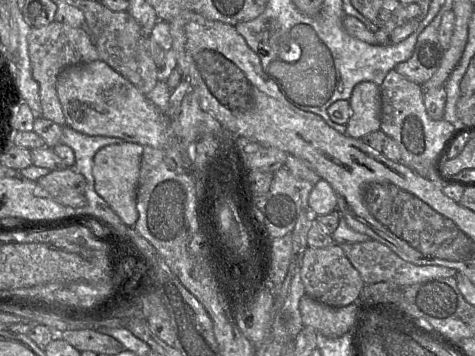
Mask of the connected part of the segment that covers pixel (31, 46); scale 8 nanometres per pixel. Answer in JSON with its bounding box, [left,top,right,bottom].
[28,21,100,127]

